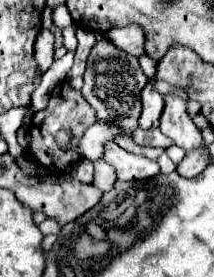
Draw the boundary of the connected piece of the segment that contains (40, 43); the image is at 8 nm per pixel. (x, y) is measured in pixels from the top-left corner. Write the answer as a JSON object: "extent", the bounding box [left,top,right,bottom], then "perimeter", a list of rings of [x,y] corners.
{"extent":[35,31,55,73],"perimeter":[[[41,31],[35,39],[35,61],[41,73],[45,73],[53,65],[53,41],[55,39],[51,31]]]}

